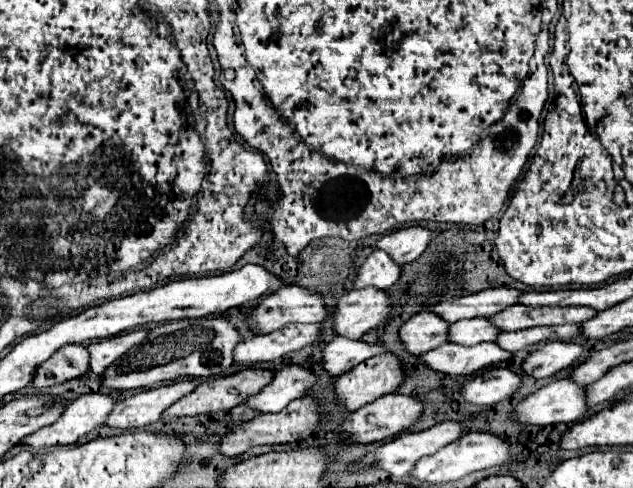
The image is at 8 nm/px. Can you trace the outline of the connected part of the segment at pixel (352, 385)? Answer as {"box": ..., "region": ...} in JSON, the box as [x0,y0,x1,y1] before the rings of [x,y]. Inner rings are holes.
{"box":[333,354,401,412],"region":[[[393,354],[373,356],[333,380],[337,404],[353,412],[401,384],[401,362]]]}

